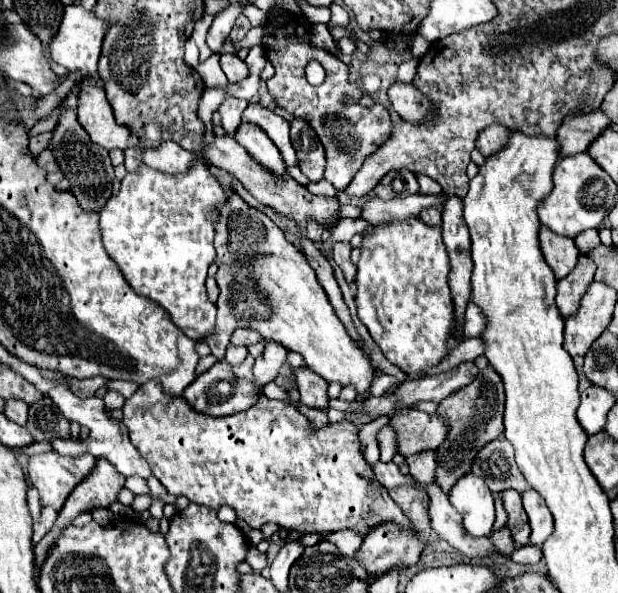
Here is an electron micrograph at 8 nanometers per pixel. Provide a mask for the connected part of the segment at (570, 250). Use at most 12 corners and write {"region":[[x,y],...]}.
{"region":[[540,228],[540,250],[556,280],[574,270],[574,240]]}

